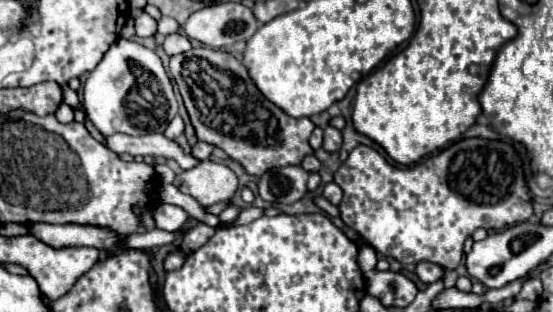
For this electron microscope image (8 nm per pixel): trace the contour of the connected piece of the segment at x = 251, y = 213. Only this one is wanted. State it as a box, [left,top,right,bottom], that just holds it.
[217,207,263,229]

